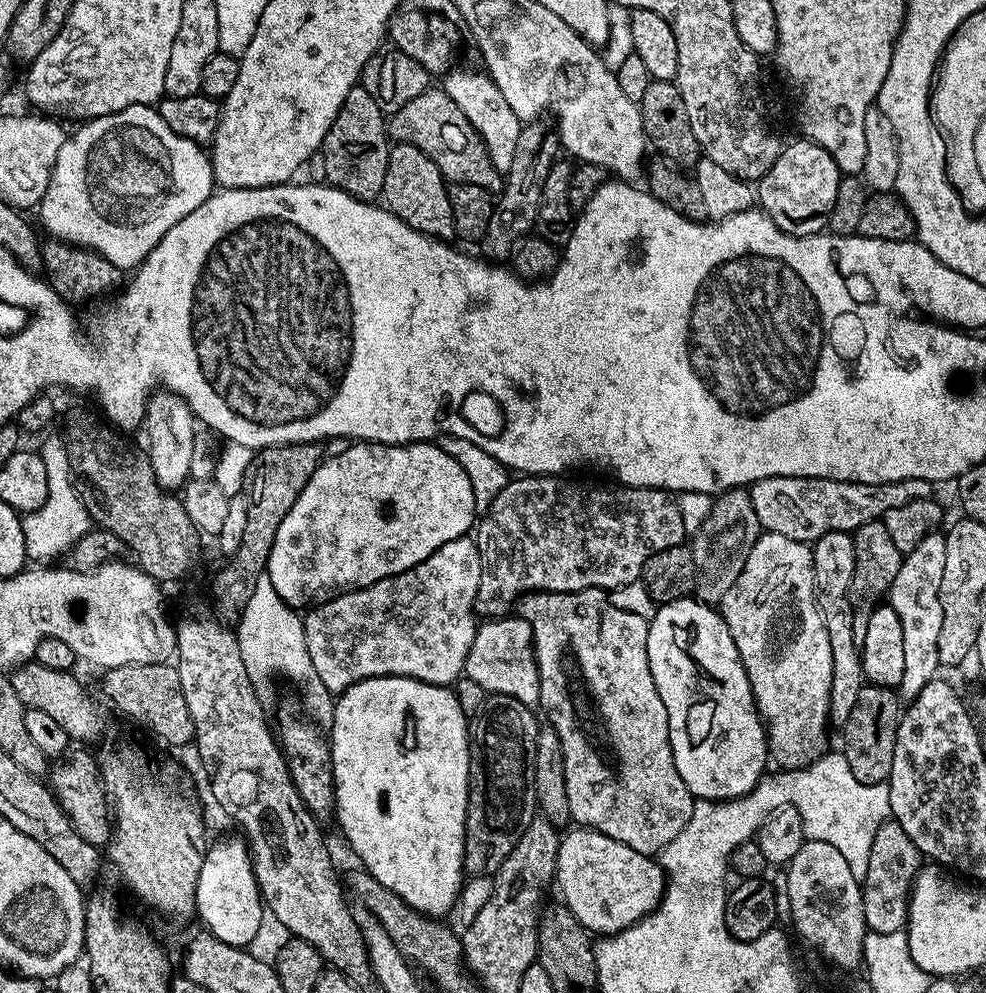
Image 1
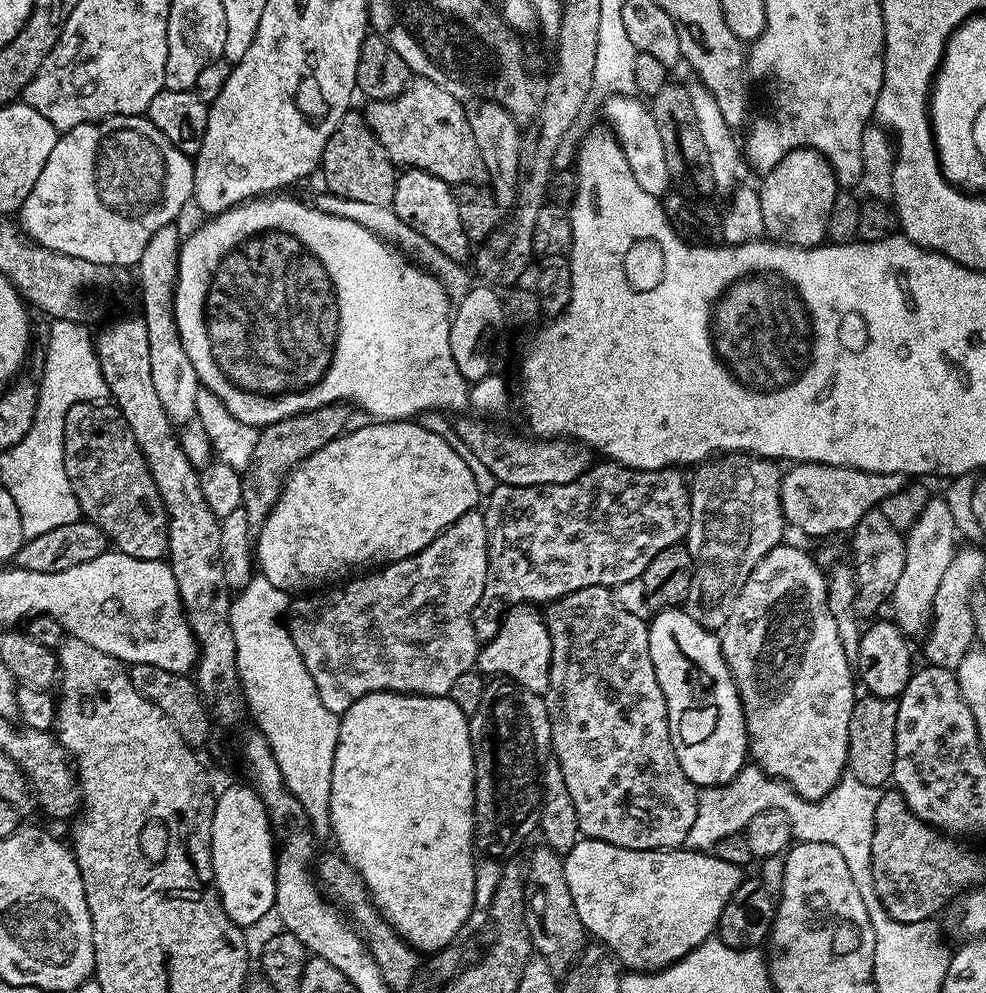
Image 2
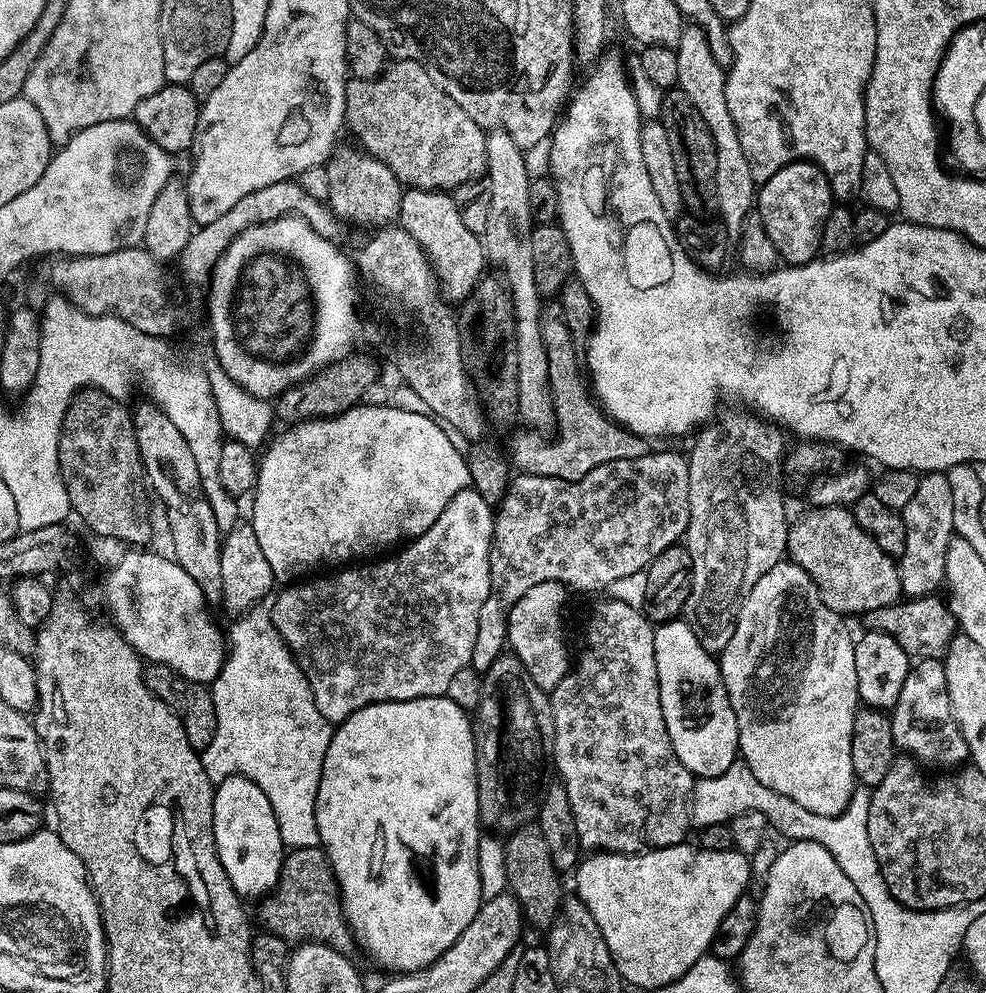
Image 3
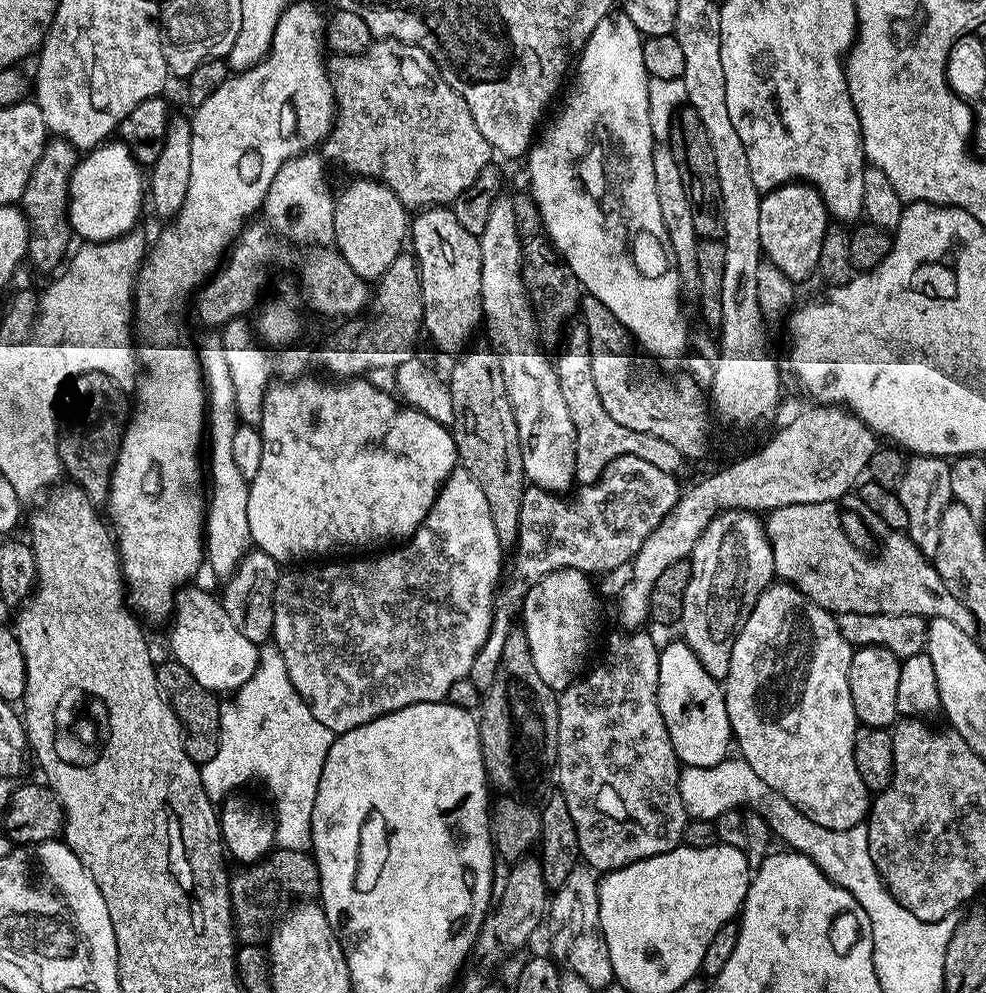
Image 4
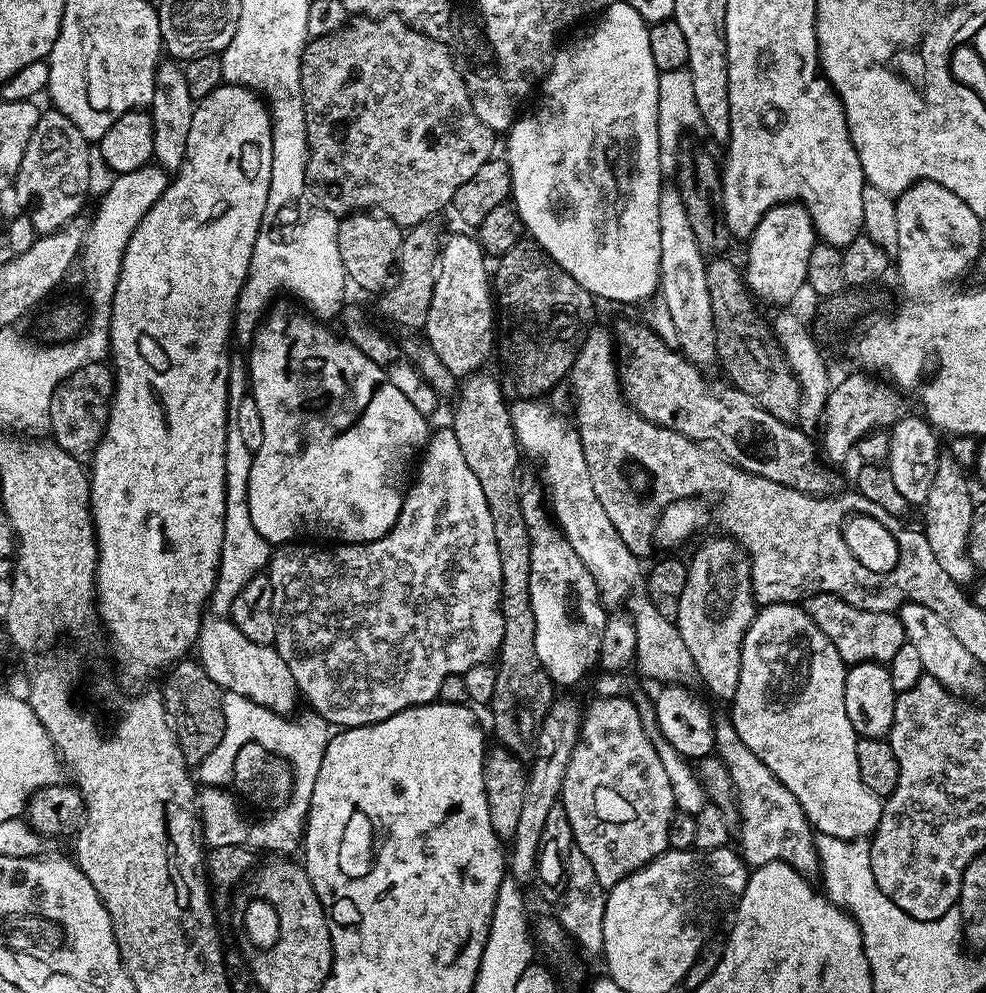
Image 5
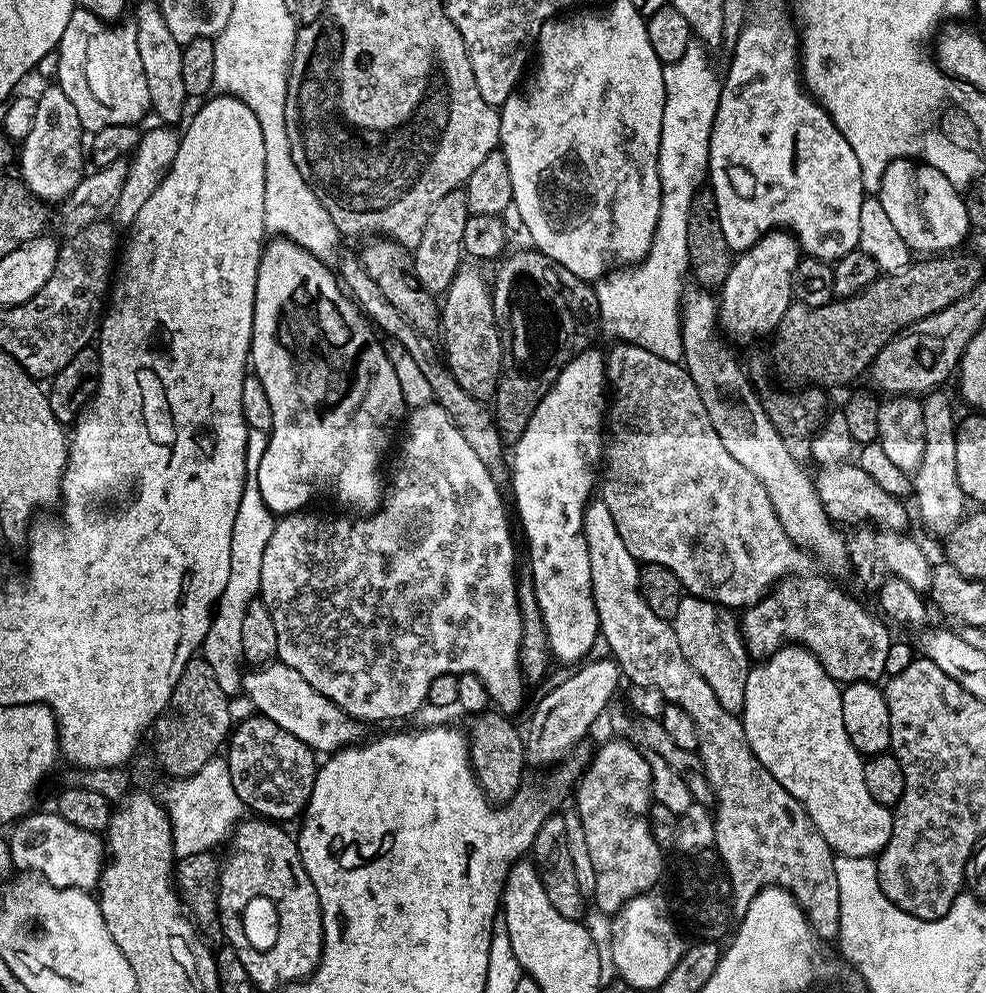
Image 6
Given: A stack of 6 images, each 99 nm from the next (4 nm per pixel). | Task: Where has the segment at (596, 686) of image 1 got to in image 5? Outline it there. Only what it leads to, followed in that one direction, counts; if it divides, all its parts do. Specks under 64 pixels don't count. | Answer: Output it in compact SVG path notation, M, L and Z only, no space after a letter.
M604 696L583 709L580 737L570 766L566 766L559 803L564 805L566 818L570 818L574 846L586 854L605 890L669 851L669 827L678 812L674 790L670 790L670 777L662 766L662 758L658 758L653 737L648 737L639 710L626 697Z

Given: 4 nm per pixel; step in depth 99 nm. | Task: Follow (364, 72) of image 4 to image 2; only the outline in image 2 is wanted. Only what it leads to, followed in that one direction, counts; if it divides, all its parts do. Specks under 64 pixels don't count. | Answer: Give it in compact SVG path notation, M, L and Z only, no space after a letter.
M416 78L393 100L368 100L365 105L362 111L370 130L374 130L393 164L401 169L426 170L453 186L487 181L486 162L482 162L482 154L474 146L465 105L442 86Z

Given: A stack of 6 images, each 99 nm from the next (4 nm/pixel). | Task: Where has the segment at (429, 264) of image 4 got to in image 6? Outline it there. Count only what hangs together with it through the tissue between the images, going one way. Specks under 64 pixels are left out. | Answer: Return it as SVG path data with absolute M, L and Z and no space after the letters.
M461 267L447 292L443 293L439 331L444 332L443 363L458 386L474 399L491 401L498 386L504 347L496 325L489 281L487 284L474 269Z

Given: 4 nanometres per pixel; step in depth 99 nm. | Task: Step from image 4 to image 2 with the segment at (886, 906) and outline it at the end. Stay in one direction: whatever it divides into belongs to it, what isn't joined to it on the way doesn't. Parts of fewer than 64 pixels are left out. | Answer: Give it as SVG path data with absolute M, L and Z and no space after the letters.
M748 762L730 782L719 784L713 788L699 789L696 798L698 814L694 818L694 826L690 826L690 834L686 844L692 850L712 850L718 840L725 838L728 834L743 833L750 818L754 818L754 814L762 814L766 810L778 810L788 816L793 833L802 834L803 840L826 842L826 846L834 846L838 850L838 854L842 854L842 859L850 866L850 878L854 878L860 885L862 902L866 902L866 914L870 914L870 926L876 924L876 928L888 928L888 932L896 932L896 956L874 956L874 960L892 960L892 964L896 964L896 960L908 960L908 964L932 964L932 956L940 956L940 948L936 948L936 935L941 932L932 932L932 928L928 928L928 920L923 920L922 923L903 924L890 918L890 914L886 914L886 910L880 904L878 890L874 890L874 870L872 869L874 810L878 810L881 795L881 789L866 786L862 782L858 782L858 778L845 774L836 783L836 788L830 790L830 794L826 794L821 800L807 800L799 796L785 780L775 780L773 776L767 776L763 770L757 768L755 763Z

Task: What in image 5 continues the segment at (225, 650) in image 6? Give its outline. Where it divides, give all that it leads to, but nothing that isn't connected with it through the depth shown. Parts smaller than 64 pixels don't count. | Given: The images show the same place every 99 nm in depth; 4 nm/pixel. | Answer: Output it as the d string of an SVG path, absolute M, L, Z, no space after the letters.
M235 430L229 431L226 438L226 514L224 515L224 533L222 534L222 550L220 551L220 568L216 572L216 584L212 587L210 608L217 617L229 615L234 606L234 598L257 574L268 567L270 559L270 545L262 534L254 528L254 521L250 518L250 502L248 501L248 483L250 482L250 466L254 453L248 449L246 442L242 442L242 434Z

